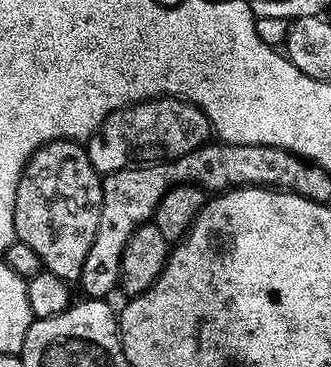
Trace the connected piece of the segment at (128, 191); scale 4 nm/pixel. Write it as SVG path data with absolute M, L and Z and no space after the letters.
M160 161L123 167L111 175L102 176L103 204L101 205L101 221L97 224L97 237L93 237L93 245L89 249L89 257L85 257L85 265L81 265L81 277L77 280L78 286L83 286L83 295L89 299L107 299L110 291L116 290L119 282L119 262L123 256L125 245L129 237L143 223L154 216L157 201L177 183L195 184L195 175L183 175L177 170L177 162Z

